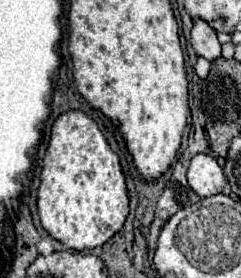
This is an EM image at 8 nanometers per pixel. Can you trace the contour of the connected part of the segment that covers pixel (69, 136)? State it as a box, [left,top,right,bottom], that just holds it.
[37,109,129,252]

